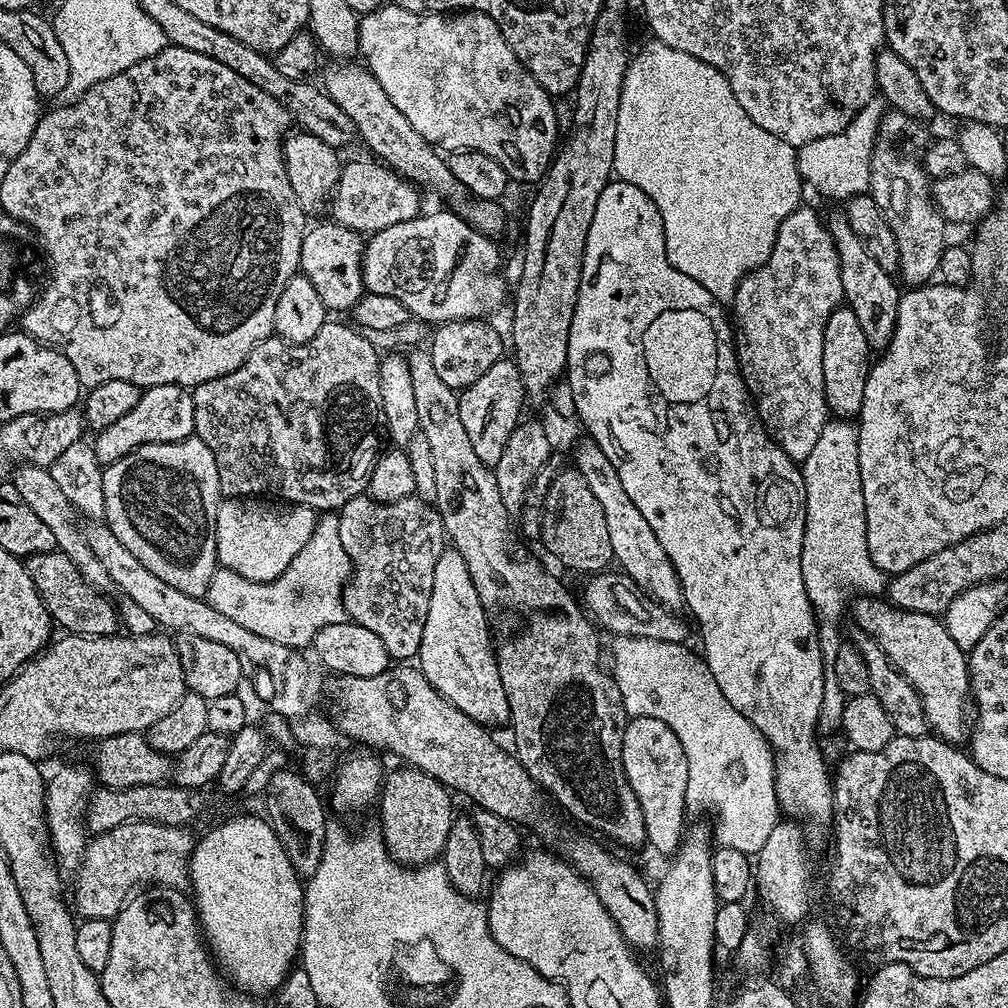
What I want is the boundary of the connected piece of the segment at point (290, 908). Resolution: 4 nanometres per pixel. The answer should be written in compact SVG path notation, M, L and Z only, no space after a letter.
M263 815L260 816L236 816L217 828L212 828L204 837L195 841L192 849L192 861L188 863L190 877L190 892L194 897L194 907L198 913L200 927L206 937L206 943L219 967L230 977L231 983L240 991L251 994L253 997L263 997L263 992L275 993L276 989L284 983L289 972L292 971L298 960L300 942L304 939L304 889L302 878L296 872L296 868L290 862L290 858L284 849L284 842L276 835L276 829Z

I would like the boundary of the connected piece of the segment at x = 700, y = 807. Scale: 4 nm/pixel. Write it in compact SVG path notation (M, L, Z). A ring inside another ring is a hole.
M630 636L613 637L611 641L616 664L614 679L629 717L658 718L674 730L675 736L682 743L688 776L685 811L692 817L710 806L718 808L721 815L719 843L749 856L757 855L780 821L775 753L768 740L744 714L727 702L703 657L690 652L683 643Z

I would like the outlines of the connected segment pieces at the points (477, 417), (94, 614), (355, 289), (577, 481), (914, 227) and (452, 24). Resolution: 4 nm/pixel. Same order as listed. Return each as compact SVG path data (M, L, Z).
M501 358L478 378L470 387L459 393L460 405L458 414L462 418L462 427L470 437L474 446L474 454L482 458L482 462L494 466L498 458L502 458L502 450L506 450L506 442L510 442L510 434L521 423L520 411L526 405L526 393L522 374L518 370L515 359Z
M59 550L40 552L36 556L27 557L26 567L38 594L42 598L57 625L64 627L63 631L78 636L114 636L117 635L117 607L104 598L105 593L96 588Z
M335 222L316 224L307 229L302 242L299 271L310 282L314 282L314 290L318 290L318 298L322 298L325 309L344 312L355 309L361 296L365 295L364 265L365 241L361 233L354 232L344 225Z
M568 466L565 472L558 473L544 492L544 513L540 516L540 540L554 559L561 560L566 567L573 568L576 572L599 574L613 563L610 533L606 531L606 517L602 515L602 506L598 506L598 498L594 498L586 478L582 478L582 474L577 472L575 467Z
M885 111L871 142L872 155L867 163L868 192L874 202L878 202L878 210L882 210L882 218L886 218L890 230L894 230L894 242L898 244L900 255L898 276L908 286L923 286L939 273L940 259L946 247L946 221L932 200L930 177L924 171L918 150L916 154L916 128L917 121L906 114Z
M389 3L375 12L360 16L359 55L364 56L363 63L373 78L382 86L382 90L386 90L386 94L390 94L390 102L394 102L394 106L398 106L398 110L402 110L402 114L406 114L410 126L414 126L414 130L418 130L418 134L422 134L422 138L426 138L428 144L445 153L478 150L482 154L490 154L490 158L494 158L494 162L498 162L498 166L502 166L502 170L506 170L508 179L512 182L521 180L524 184L533 183L532 185L535 185L543 180L544 173L552 163L553 155L558 147L558 137L561 135L560 124L556 121L556 108L552 105L555 103L547 90L525 70L523 64L514 54L514 50L510 50L506 38L502 38L502 30L498 30L498 26L489 16L481 12L467 10L460 10L455 14L421 14L402 10Z

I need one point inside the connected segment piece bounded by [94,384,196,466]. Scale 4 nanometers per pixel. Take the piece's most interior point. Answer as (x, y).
(165, 413)

